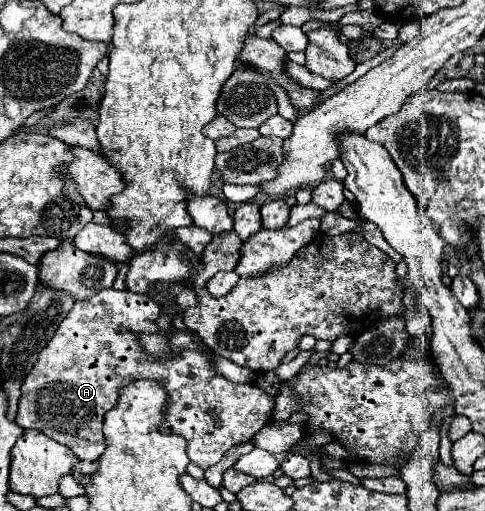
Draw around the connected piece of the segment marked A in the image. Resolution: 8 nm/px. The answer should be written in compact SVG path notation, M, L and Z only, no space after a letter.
M103 289L87 301L75 301L69 315L61 321L53 339L39 353L33 369L27 373L21 385L21 399L17 411L17 425L23 429L37 429L49 439L67 445L81 461L97 461L107 449L103 437L103 417L109 409L117 405L119 389L133 383L135 379L151 379L165 387L167 391L167 407L165 421L159 425L161 433L175 433L187 439L187 455L201 469L209 469L221 461L221 457L239 443L247 443L253 435L271 419L273 397L267 395L255 381L253 383L233 383L215 371L213 361L209 359L201 337L195 331L169 331L169 349L173 357L153 357L147 355L139 345L141 333L163 333L157 327L157 319L161 317L161 309L149 295L137 295L131 291L115 291Z

